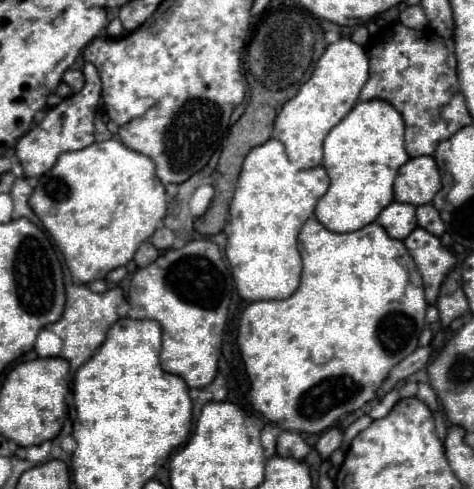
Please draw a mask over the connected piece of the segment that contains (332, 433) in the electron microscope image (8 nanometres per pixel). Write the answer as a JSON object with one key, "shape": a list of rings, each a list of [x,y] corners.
{"shape":[[[338,426],[328,428],[316,442],[316,450],[320,452],[322,458],[328,458],[338,446],[342,444],[342,430]]]}

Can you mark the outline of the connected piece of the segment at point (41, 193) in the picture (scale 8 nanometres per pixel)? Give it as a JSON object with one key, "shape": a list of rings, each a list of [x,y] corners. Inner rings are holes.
{"shape":[[[104,140],[94,142],[76,152],[64,152],[54,168],[38,178],[38,184],[30,196],[30,206],[56,240],[64,260],[72,272],[76,284],[86,284],[90,280],[102,280],[106,274],[118,266],[126,266],[132,258],[140,242],[150,238],[166,214],[166,192],[164,184],[156,178],[154,162],[124,146],[120,140]]]}

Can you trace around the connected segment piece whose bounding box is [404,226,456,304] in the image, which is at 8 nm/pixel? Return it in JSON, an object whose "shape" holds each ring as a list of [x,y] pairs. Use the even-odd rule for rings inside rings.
{"shape":[[[420,226],[404,240],[404,244],[410,256],[414,256],[414,262],[418,264],[418,272],[424,280],[426,302],[436,304],[440,284],[446,278],[446,274],[454,268],[456,258],[446,246],[442,246],[438,236],[426,232]]]}

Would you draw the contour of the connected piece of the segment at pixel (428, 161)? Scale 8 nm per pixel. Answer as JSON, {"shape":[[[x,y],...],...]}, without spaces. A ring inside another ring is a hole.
{"shape":[[[432,156],[410,158],[394,180],[394,200],[402,200],[414,206],[432,202],[434,194],[442,188],[440,172]]]}

